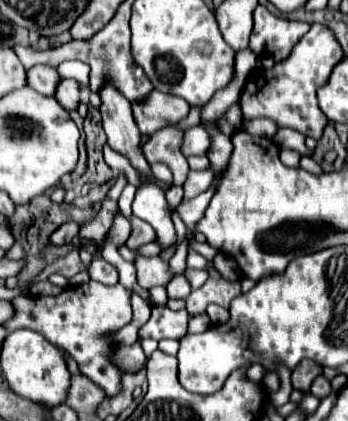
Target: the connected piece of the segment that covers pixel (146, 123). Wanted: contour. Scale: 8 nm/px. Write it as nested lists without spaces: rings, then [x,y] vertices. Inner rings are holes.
[[[153,90],[145,100],[139,100],[133,106],[133,118],[137,128],[143,134],[153,134],[169,124],[179,122],[189,114],[189,104],[177,96],[169,96]]]

